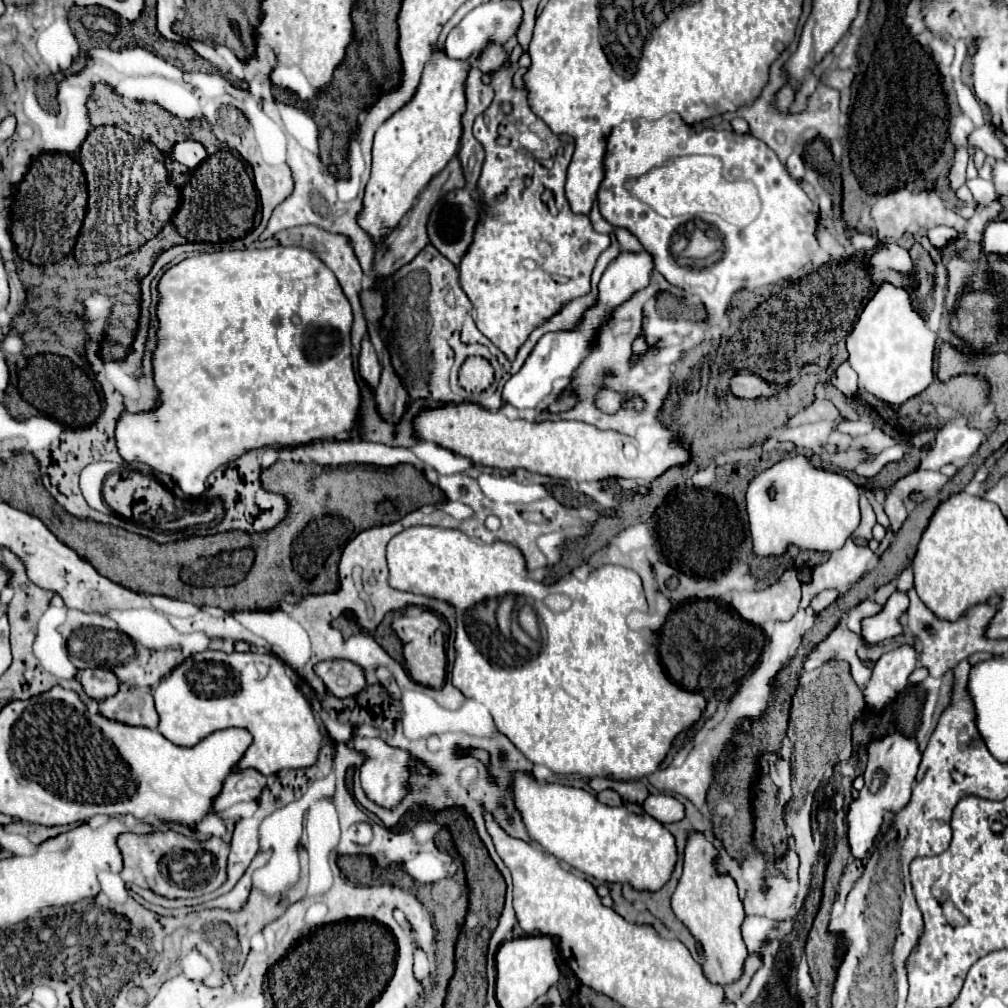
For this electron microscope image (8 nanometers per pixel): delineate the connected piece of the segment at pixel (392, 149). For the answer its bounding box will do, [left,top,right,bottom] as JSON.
[358,47,466,247]

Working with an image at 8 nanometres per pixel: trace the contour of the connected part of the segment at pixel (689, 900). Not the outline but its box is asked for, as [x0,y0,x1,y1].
[672,831,748,987]

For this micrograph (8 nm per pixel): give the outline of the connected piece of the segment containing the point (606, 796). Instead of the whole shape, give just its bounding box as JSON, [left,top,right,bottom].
[596,789,622,807]

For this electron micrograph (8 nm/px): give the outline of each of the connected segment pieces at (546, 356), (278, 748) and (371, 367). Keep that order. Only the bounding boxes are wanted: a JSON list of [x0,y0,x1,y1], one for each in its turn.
[[502,251,654,409],[154,651,322,775],[360,337,380,387]]

